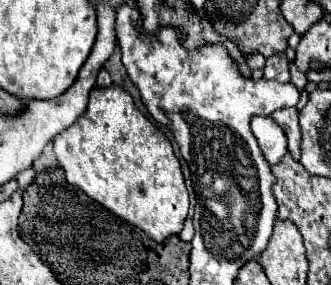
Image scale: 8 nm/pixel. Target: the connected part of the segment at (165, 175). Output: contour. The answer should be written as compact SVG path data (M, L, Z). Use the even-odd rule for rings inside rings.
M117 85L107 89L95 87L89 95L87 111L71 127L61 131L53 139L53 145L57 161L65 171L65 179L73 187L85 191L93 201L109 209L119 219L149 233L153 241L163 243L167 237L177 235L183 229L183 221L189 211L189 193L179 159L173 153L171 141L133 105L133 97L125 89Z

